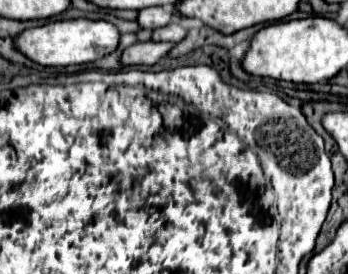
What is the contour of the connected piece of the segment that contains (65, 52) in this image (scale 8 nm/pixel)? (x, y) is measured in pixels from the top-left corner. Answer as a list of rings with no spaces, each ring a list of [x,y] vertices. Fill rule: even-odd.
[[[60,19],[46,23],[42,27],[26,29],[22,37],[18,37],[18,49],[22,53],[46,67],[66,67],[66,65],[80,65],[102,59],[118,49],[120,43],[120,29],[110,21],[92,21],[92,19]]]

